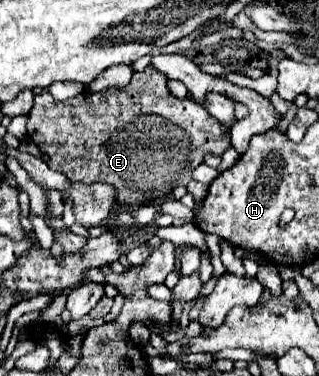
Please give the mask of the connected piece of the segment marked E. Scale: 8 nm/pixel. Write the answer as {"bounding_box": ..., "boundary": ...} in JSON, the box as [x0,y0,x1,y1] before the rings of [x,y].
{"bounding_box":[28,65,230,205],"boundary":[[[152,65],[144,73],[134,73],[124,89],[106,89],[100,93],[84,91],[66,101],[56,101],[48,91],[42,91],[34,97],[34,105],[28,113],[28,137],[42,153],[48,153],[50,169],[64,173],[68,181],[82,181],[84,185],[100,181],[110,183],[118,191],[120,203],[134,205],[144,199],[170,195],[178,185],[188,185],[192,171],[202,163],[204,153],[222,155],[230,145],[222,125],[190,97],[174,97],[168,89],[168,79]]]}

